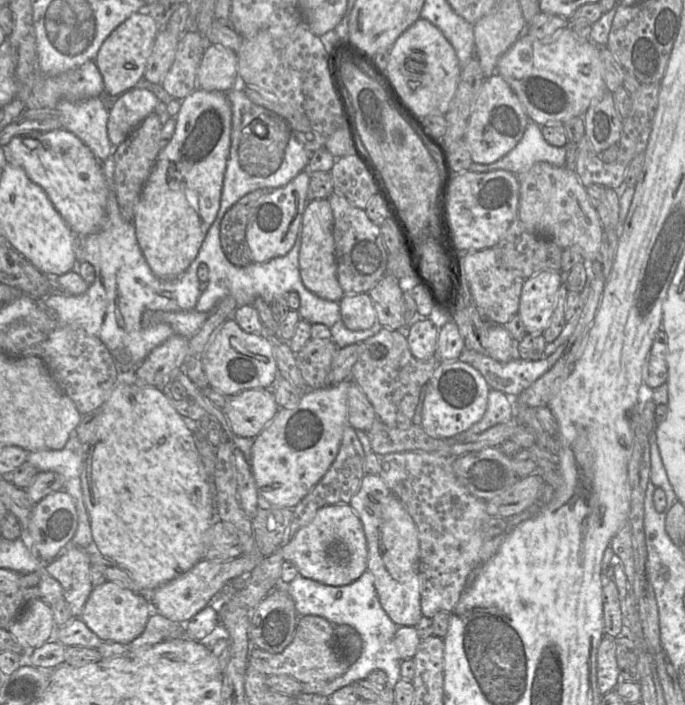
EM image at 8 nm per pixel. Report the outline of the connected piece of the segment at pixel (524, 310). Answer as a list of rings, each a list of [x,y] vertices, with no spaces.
[[[540,271],[525,279],[518,313],[527,333],[543,334],[554,313],[561,284],[560,271]]]

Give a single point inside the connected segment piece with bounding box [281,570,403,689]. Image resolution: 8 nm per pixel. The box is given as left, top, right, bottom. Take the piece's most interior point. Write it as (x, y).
(357, 605)

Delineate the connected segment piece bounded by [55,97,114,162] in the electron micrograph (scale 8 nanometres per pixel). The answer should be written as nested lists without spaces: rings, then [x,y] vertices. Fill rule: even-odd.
[[[103,97],[61,100],[55,109],[59,112],[62,129],[79,138],[98,161],[103,162],[109,156],[114,146],[107,134],[109,109]]]

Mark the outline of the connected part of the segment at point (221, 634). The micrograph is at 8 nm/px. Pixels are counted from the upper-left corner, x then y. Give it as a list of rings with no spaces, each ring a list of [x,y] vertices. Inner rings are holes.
[[[211,602],[185,624],[184,636],[210,645],[211,638],[227,638],[227,633],[221,626],[218,623],[217,606]]]

